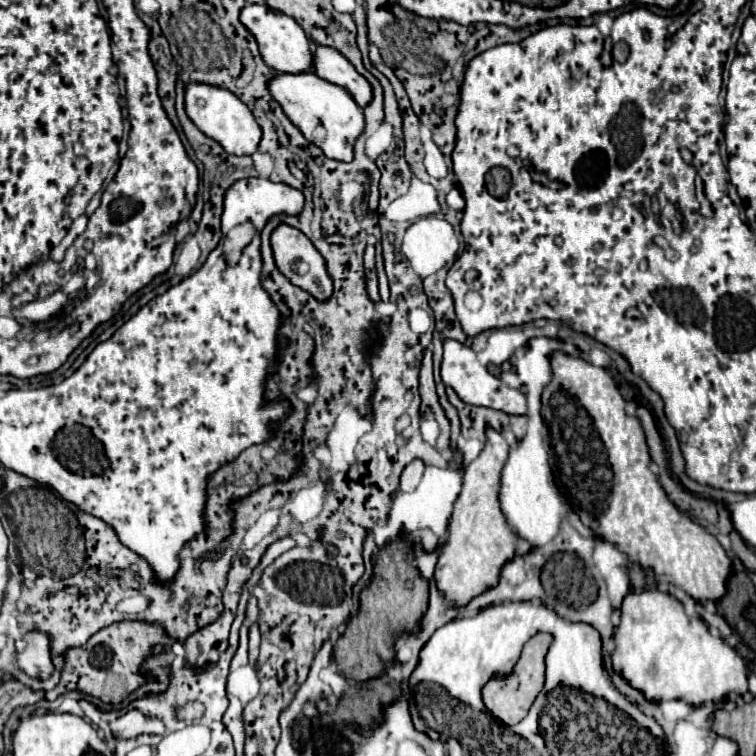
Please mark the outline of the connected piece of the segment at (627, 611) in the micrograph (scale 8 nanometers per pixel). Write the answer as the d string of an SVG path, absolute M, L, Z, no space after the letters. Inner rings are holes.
M658 590L632 592L622 602L622 620L614 632L616 650L612 654L614 672L620 674L632 688L640 690L646 700L658 704L662 700L684 700L692 706L702 706L704 702L722 702L730 692L742 696L748 692L748 668L742 656L722 642L722 638L712 636L704 620L694 620L684 612L682 602L674 596Z

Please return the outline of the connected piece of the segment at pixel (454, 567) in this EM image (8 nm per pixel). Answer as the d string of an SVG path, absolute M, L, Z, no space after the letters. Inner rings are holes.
M492 428L486 430L486 436L488 442L484 450L464 472L464 486L454 504L454 514L448 524L448 540L440 550L440 558L434 572L438 590L456 606L466 606L468 600L498 586L504 564L514 556L526 556L532 550L532 544L520 540L510 530L498 504L500 472L508 458L510 446L506 438Z

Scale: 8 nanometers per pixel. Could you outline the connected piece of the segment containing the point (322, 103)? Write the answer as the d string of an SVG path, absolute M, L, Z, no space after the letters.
M278 74L270 80L270 92L286 116L300 128L304 138L322 148L328 158L342 162L354 158L354 142L364 132L366 124L362 108L344 88L326 82L316 74Z

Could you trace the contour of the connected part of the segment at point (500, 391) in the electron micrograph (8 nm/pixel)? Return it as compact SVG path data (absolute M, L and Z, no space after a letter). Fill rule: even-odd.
M444 340L444 360L442 360L442 380L444 384L452 386L456 394L466 402L466 404L476 404L476 406L488 406L494 410L502 410L506 414L526 414L526 396L520 390L510 388L496 376L492 376L476 358L476 352L456 340Z

